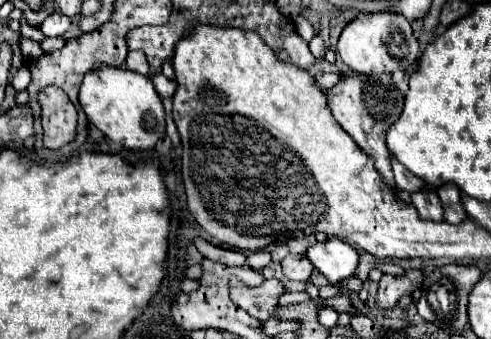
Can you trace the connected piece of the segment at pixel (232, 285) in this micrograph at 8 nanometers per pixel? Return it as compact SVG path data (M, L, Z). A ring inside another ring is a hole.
M231 277L229 281L229 297L231 301L251 313L255 319L265 321L273 315L275 309L279 309L279 295L283 293L283 285L277 279L263 281L257 287L243 285L237 277Z

